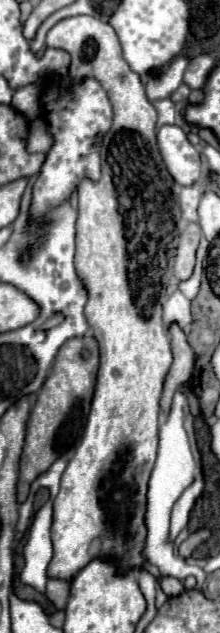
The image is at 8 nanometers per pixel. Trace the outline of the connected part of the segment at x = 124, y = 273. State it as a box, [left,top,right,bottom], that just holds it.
[46,16,198,582]

